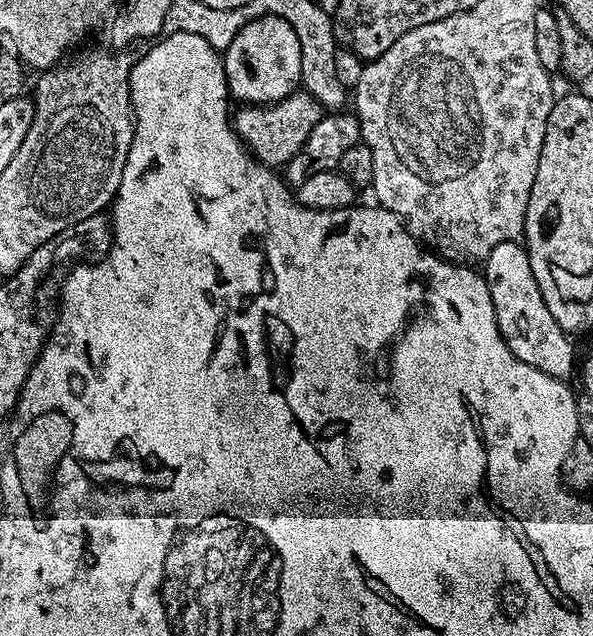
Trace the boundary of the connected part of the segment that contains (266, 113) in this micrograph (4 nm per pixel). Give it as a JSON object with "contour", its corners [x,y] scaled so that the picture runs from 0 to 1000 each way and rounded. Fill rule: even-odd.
{"contour":[[[501,142],[465,164],[444,167],[411,167],[406,176],[395,182],[398,212],[418,230],[420,239],[438,253],[454,261],[484,261],[509,236],[516,217],[523,217],[523,204],[536,198],[543,171],[519,145]],[[472,258],[472,259],[465,259]]]}

